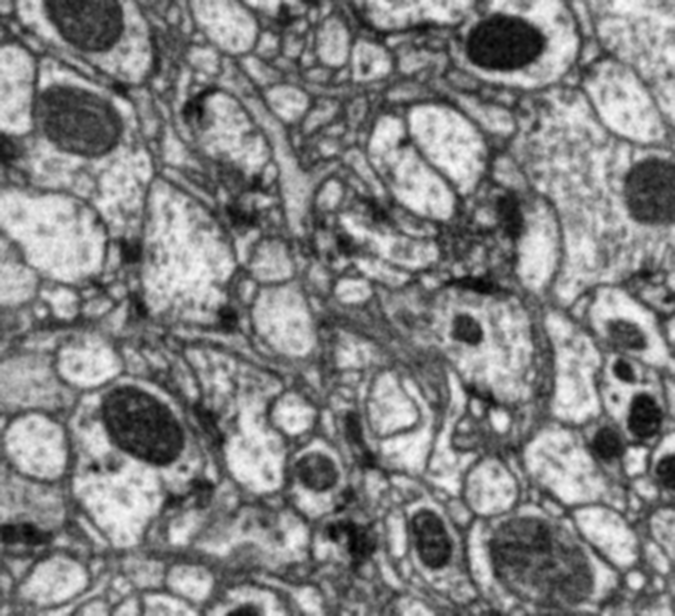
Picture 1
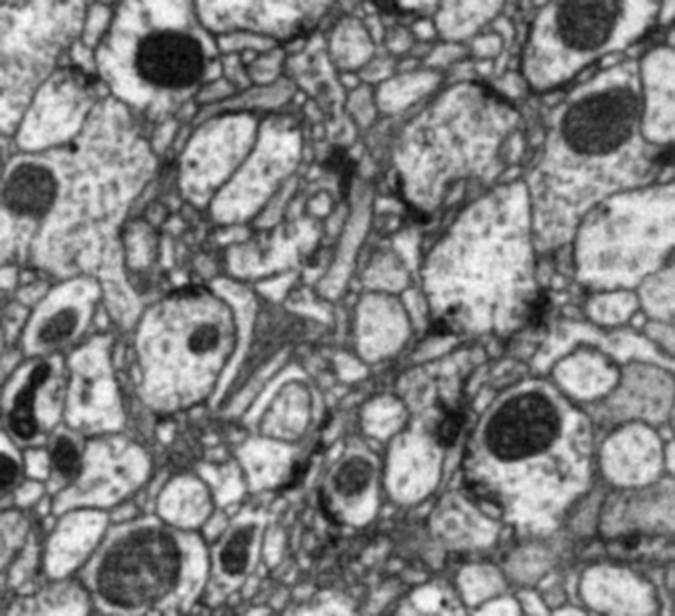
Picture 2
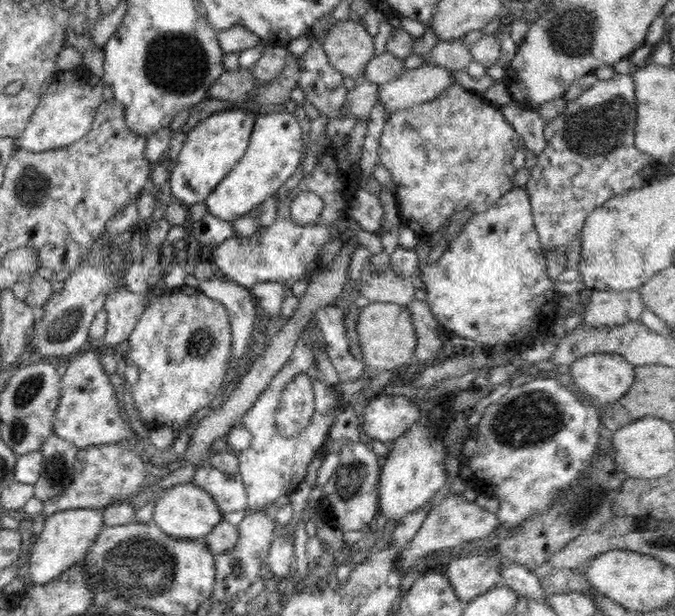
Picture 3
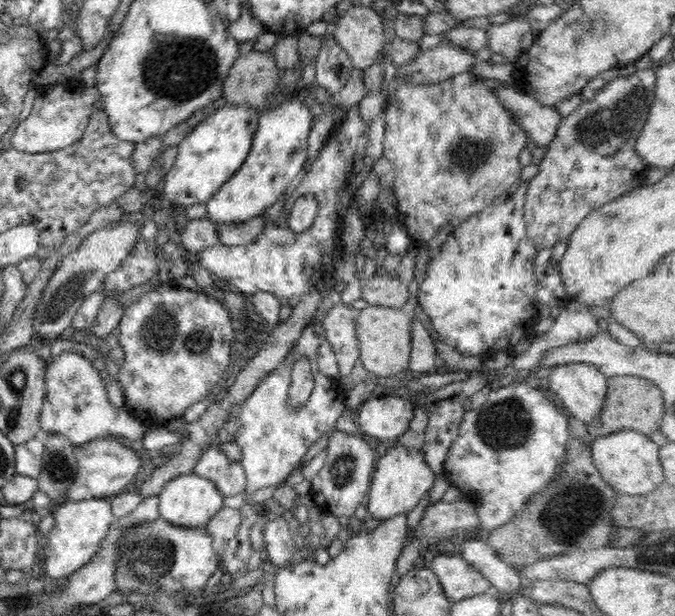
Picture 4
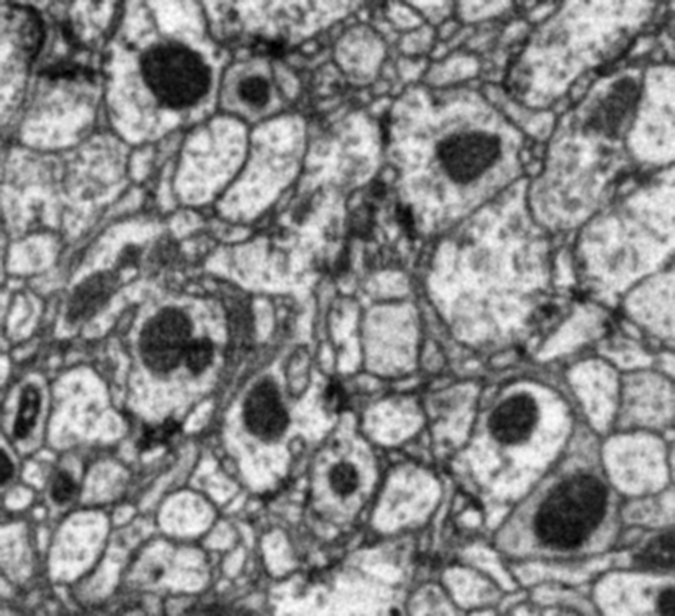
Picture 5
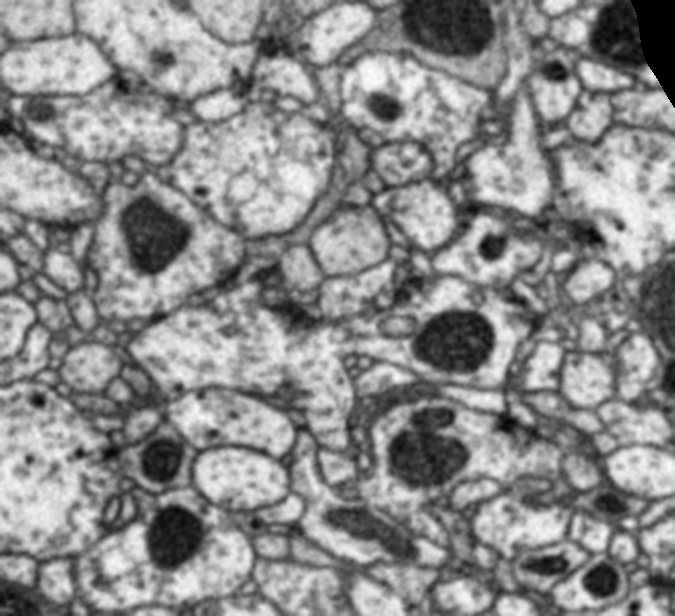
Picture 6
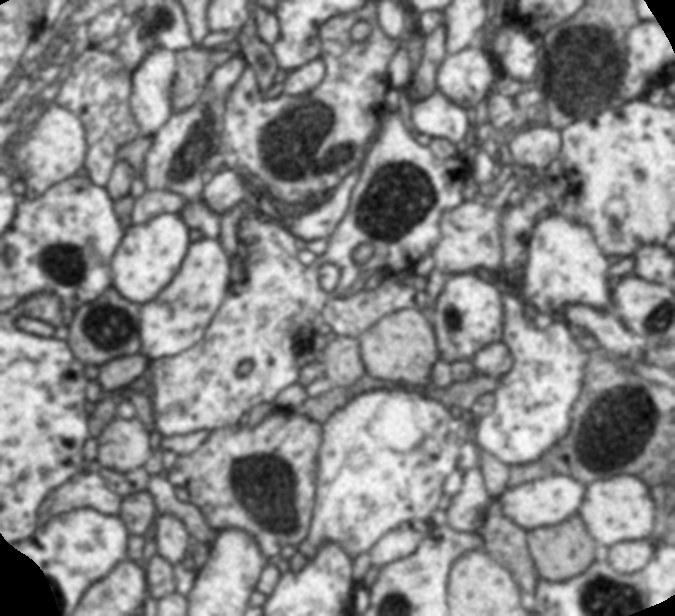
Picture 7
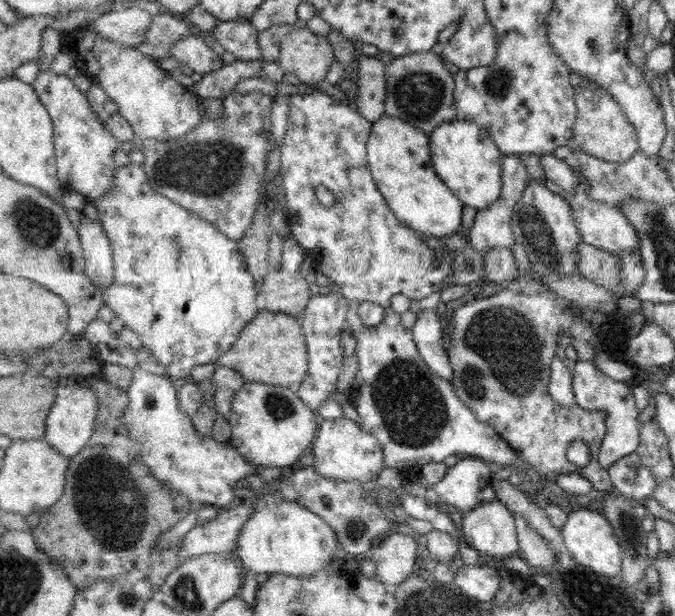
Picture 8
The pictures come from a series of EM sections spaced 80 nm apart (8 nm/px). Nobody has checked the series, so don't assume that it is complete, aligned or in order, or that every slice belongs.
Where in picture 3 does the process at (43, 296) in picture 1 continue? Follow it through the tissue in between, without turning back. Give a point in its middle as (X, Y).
(614, 308)

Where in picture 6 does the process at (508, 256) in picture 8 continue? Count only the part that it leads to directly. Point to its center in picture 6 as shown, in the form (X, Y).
(337, 468)

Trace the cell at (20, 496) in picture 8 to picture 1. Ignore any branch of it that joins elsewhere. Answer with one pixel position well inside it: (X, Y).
(38, 446)

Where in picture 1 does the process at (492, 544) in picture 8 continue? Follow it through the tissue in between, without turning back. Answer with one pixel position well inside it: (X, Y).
(493, 488)

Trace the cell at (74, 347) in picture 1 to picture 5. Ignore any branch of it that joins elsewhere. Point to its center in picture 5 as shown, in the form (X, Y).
(593, 382)

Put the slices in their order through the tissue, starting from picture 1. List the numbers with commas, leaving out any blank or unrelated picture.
1, 2, 3, 4, 5, 6, 7, 8

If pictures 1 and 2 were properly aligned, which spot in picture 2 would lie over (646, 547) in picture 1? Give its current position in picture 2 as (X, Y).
(36, 549)

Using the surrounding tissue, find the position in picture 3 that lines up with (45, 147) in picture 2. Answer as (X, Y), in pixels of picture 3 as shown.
(49, 148)

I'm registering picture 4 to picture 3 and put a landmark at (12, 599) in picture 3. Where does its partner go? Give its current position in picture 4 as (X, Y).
(28, 593)

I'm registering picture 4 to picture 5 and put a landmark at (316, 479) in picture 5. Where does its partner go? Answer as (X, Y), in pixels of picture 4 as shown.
(317, 471)

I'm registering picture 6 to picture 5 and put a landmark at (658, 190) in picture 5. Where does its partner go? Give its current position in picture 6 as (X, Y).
(118, 45)

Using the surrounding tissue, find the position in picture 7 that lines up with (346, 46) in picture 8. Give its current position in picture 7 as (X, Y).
(98, 415)

